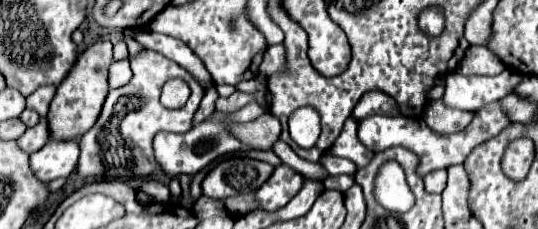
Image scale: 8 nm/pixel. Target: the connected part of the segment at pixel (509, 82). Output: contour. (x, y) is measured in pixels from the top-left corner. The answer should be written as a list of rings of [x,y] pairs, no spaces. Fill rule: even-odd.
[[[504,70],[498,76],[462,76],[452,72],[446,76],[444,104],[456,110],[478,112],[490,102],[504,98],[518,82],[522,74]]]

